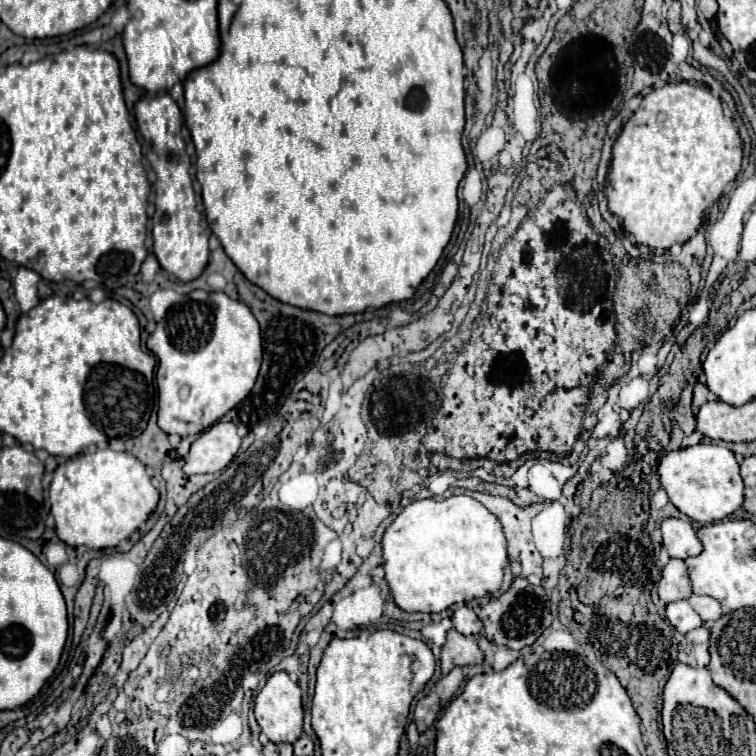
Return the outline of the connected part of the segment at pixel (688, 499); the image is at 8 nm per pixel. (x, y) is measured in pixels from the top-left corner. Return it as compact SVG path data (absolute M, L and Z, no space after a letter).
M695 445L667 453L659 463L659 479L671 503L689 519L707 525L729 517L743 505L743 481L733 451L719 445Z

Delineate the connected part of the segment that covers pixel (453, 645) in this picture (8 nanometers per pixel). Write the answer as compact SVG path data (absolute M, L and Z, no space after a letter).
M449 629L447 643L441 651L441 671L447 675L453 667L465 667L465 665L483 665L483 651L475 643L475 639L469 639L455 629Z

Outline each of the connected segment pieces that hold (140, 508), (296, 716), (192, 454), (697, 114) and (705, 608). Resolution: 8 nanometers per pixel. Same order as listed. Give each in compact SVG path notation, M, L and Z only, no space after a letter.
M99 449L95 453L77 455L65 465L57 467L49 487L49 501L51 513L55 517L55 529L63 543L69 547L83 545L87 549L109 549L119 541L129 539L139 529L139 525L149 519L159 503L159 491L153 487L145 465L137 457L129 453L117 453L113 449Z
M279 671L269 677L267 685L255 699L255 719L261 727L261 733L269 737L271 743L295 743L303 735L303 703L301 689L289 679L285 671Z
M215 423L203 431L185 457L185 473L221 473L241 449L241 437L233 423Z
M667 83L643 97L641 105L623 125L613 145L613 161L607 177L609 211L621 219L627 233L635 235L637 243L649 249L671 249L675 243L685 243L697 233L725 187L735 181L741 171L743 143L733 121L723 115L721 99L707 87L693 87L689 83L677 83L675 87L675 83Z
M691 595L687 601L689 601L689 605L701 615L701 619L703 619L707 625L715 623L715 621L721 619L721 615L723 615L721 603L717 603L713 597L707 597L707 595Z

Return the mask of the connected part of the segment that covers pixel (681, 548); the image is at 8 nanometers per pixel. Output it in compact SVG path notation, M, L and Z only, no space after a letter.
M665 519L661 523L661 533L663 533L663 547L667 549L669 557L687 559L697 557L703 551L703 545L697 539L695 529L689 521Z

